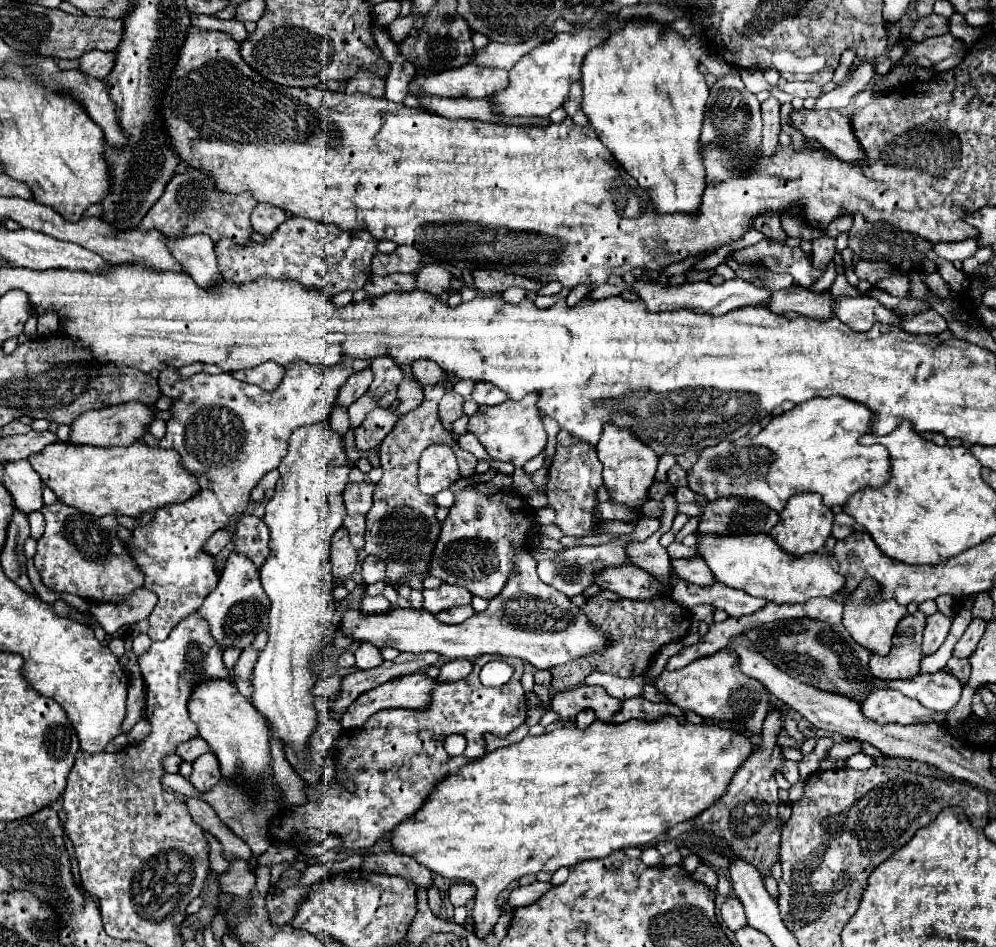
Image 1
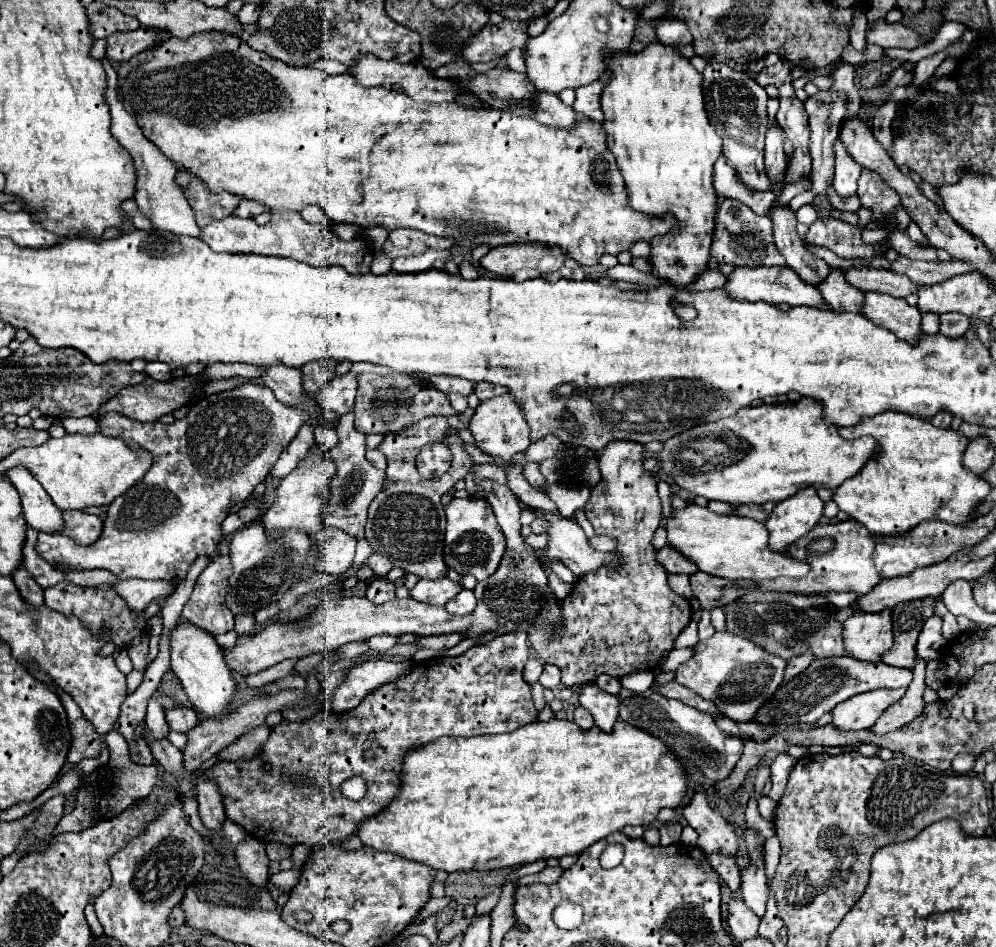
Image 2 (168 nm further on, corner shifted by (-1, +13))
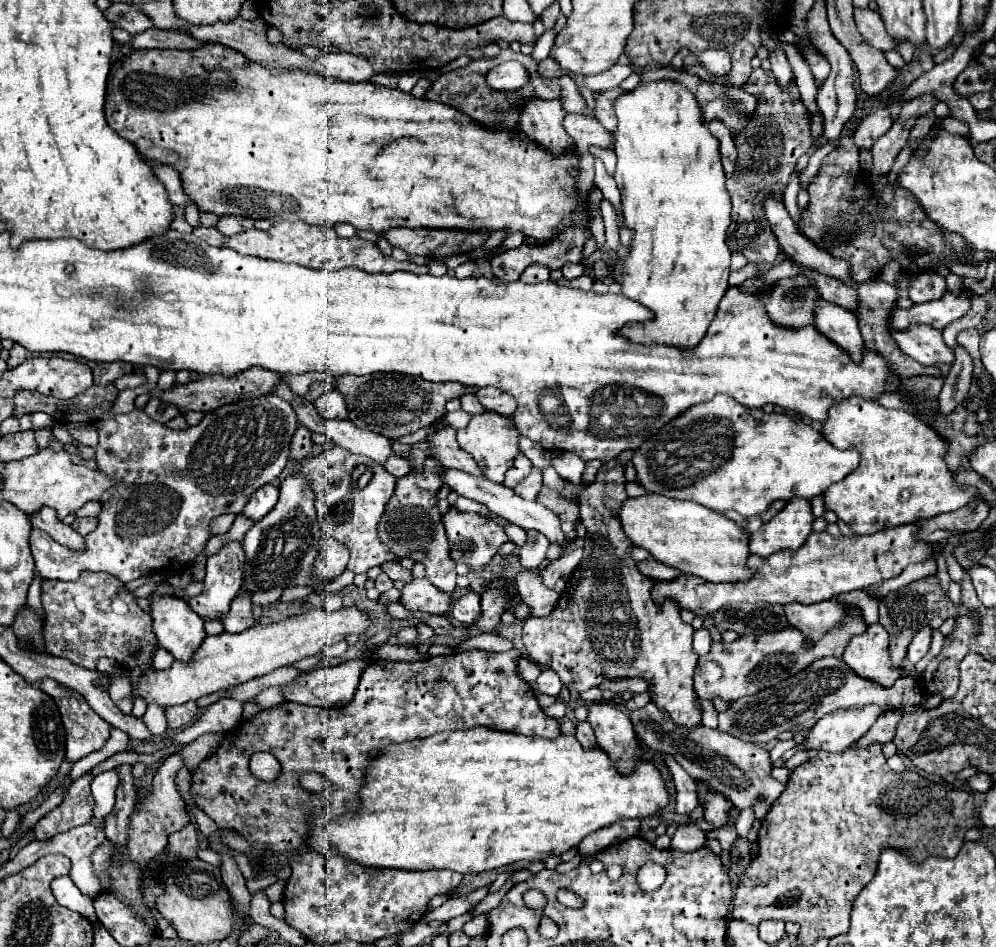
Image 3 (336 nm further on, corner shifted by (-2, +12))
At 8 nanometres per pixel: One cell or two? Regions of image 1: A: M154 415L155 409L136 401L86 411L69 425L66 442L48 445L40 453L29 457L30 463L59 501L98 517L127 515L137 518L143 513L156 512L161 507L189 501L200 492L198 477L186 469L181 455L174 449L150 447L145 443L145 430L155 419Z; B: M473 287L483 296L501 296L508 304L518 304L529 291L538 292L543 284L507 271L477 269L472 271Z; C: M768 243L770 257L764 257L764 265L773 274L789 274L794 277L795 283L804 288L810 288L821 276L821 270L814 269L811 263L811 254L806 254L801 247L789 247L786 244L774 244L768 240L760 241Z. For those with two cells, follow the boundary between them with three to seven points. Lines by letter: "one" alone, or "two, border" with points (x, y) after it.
A: two, border (143, 439), (136, 439), (129, 445), (112, 446), (76, 446), (64, 443)
B: two, border (527, 291), (524, 288), (514, 286), (506, 288), (501, 295)
C: one

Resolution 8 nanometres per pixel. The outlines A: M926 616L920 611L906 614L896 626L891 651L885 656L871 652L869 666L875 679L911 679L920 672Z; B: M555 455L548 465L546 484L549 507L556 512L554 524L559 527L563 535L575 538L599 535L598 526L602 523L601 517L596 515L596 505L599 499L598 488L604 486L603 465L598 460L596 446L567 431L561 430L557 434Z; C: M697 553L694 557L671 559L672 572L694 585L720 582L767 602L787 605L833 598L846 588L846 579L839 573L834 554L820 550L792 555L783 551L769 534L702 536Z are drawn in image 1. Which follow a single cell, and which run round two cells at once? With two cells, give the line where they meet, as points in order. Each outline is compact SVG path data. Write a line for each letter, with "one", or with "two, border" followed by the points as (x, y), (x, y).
A: one
B: one
C: two, border (697, 555), (704, 559), (716, 581)

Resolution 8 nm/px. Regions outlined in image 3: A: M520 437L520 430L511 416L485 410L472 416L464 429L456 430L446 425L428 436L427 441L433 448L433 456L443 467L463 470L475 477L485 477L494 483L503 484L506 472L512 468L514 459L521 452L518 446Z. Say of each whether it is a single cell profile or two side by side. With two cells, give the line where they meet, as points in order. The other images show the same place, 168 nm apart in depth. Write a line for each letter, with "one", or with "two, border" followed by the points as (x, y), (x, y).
A: two, border (457, 430), (457, 443), (475, 461), (485, 476)

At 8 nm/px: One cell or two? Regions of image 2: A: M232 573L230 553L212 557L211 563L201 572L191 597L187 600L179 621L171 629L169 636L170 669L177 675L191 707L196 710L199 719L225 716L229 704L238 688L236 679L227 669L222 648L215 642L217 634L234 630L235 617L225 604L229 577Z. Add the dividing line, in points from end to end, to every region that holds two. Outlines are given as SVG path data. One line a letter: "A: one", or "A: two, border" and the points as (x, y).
A: two, border (180, 619), (191, 621), (214, 637)

